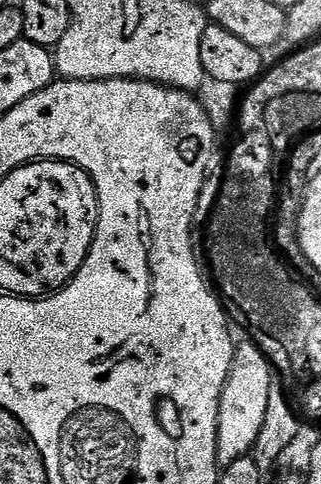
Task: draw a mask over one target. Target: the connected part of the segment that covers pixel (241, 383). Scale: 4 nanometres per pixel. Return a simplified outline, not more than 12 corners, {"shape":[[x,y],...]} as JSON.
{"shape":[[235,348],[220,399],[218,463],[247,456],[264,427],[269,357]]}

